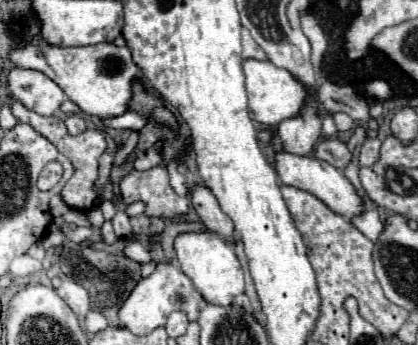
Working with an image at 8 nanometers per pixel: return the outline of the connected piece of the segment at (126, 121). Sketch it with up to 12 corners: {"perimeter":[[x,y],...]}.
{"perimeter":[[138,112],[104,120],[110,128],[142,130],[148,116]]}

